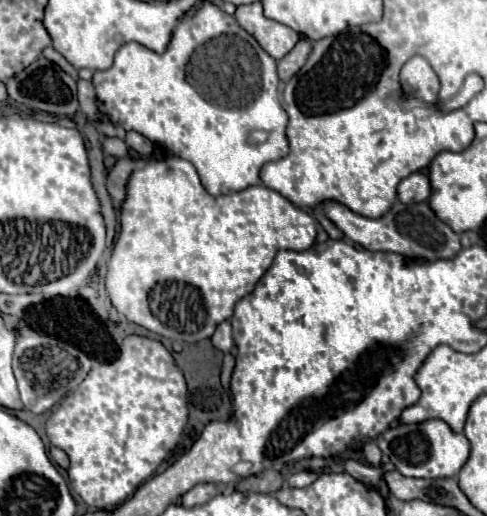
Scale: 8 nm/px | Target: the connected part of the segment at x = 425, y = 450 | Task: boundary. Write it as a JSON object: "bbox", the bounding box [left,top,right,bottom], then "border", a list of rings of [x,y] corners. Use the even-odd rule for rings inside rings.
{"bbox":[376,419,470,477],"border":[[[428,419],[422,423],[396,423],[380,439],[376,439],[380,451],[390,457],[394,467],[406,477],[454,477],[470,455],[470,441],[464,433],[454,433],[442,419]]]}

